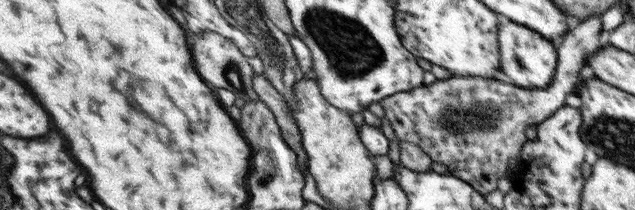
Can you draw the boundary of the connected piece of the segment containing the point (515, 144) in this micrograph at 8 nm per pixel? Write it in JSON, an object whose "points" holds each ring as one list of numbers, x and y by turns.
{"points":[[598,16,582,20,564,34,563,43,556,48,556,54,559,54,557,69,546,88,522,90,501,78,451,76,406,93,394,94,378,104,398,141,419,146,432,161,444,165,448,174,463,179,480,194,490,194,496,190,498,178,506,172,508,159,512,159,508,154,518,154,525,144,524,128,546,121,561,107,564,97,574,92,578,70,586,61,584,56,598,49,598,36]]}

